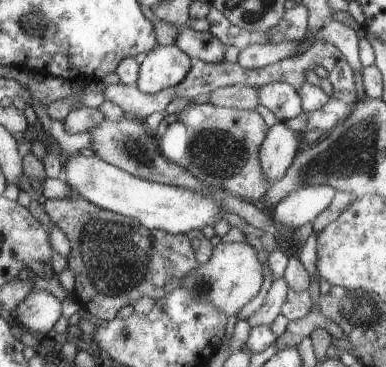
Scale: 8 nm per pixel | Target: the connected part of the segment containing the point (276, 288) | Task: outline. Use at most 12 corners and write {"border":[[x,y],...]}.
{"border":[[283,277],[273,281],[261,308],[246,318],[253,328],[279,316],[290,290]]}

